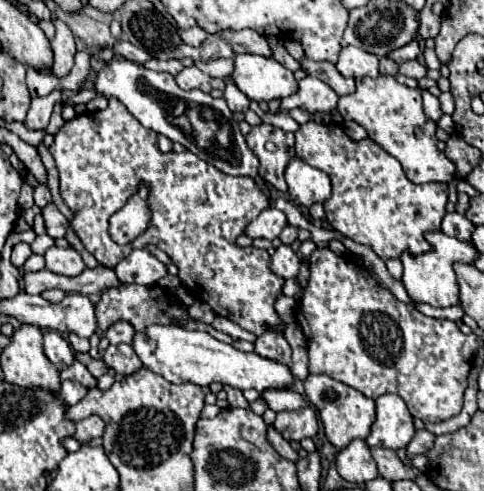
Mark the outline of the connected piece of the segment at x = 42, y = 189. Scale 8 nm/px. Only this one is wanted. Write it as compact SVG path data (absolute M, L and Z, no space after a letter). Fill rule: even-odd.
M37 185L37 189L35 189L35 205L39 207L39 209L43 209L43 207L47 207L51 203L51 193L49 193L49 189L45 187L45 185Z

